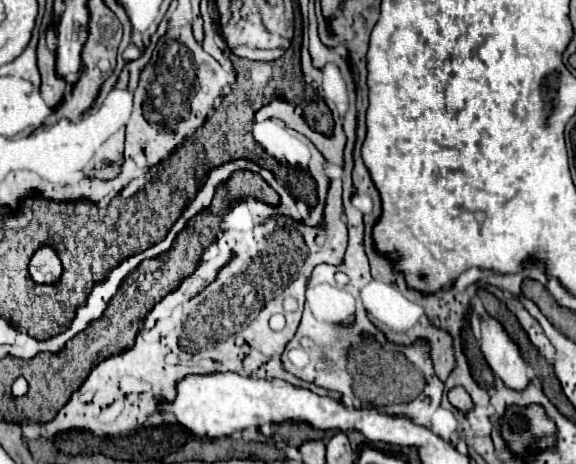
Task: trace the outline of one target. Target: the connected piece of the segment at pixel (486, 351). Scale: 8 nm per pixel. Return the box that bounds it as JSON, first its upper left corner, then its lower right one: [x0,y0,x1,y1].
[482,320,530,390]

